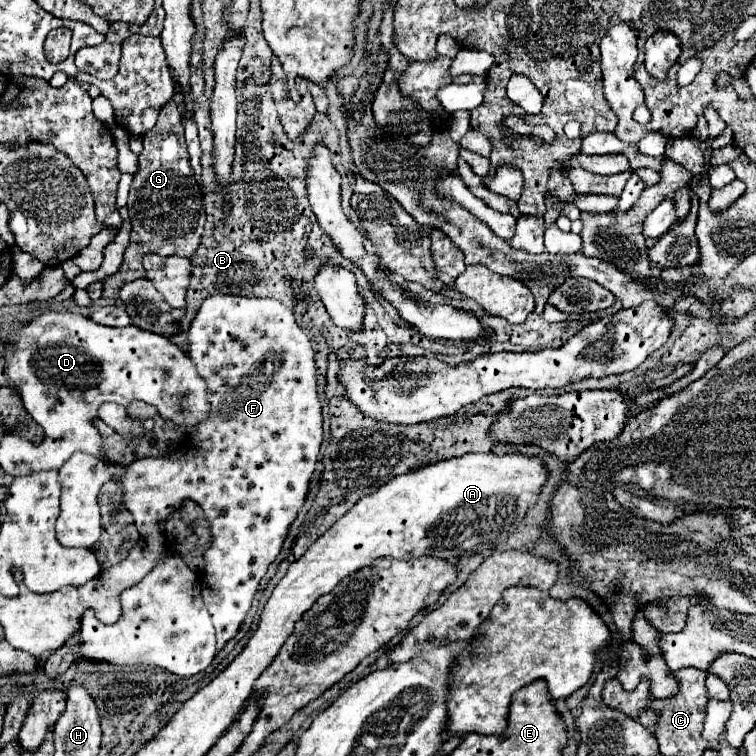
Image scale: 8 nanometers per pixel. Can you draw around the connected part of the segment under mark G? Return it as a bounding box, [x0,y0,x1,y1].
[104,101,204,299]

